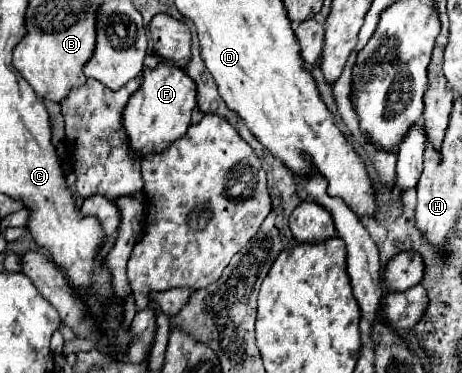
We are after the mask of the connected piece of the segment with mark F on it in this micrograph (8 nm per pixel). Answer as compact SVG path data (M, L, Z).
M163 61L155 69L145 69L141 87L131 95L123 111L123 123L131 149L145 157L147 153L157 153L161 147L169 147L169 143L181 139L191 125L191 111L195 105L195 83L183 69Z

